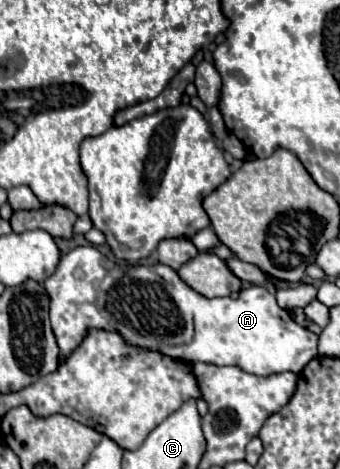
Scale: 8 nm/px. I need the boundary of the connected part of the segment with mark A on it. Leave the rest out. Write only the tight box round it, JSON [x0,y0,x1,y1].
[45,245,319,377]

